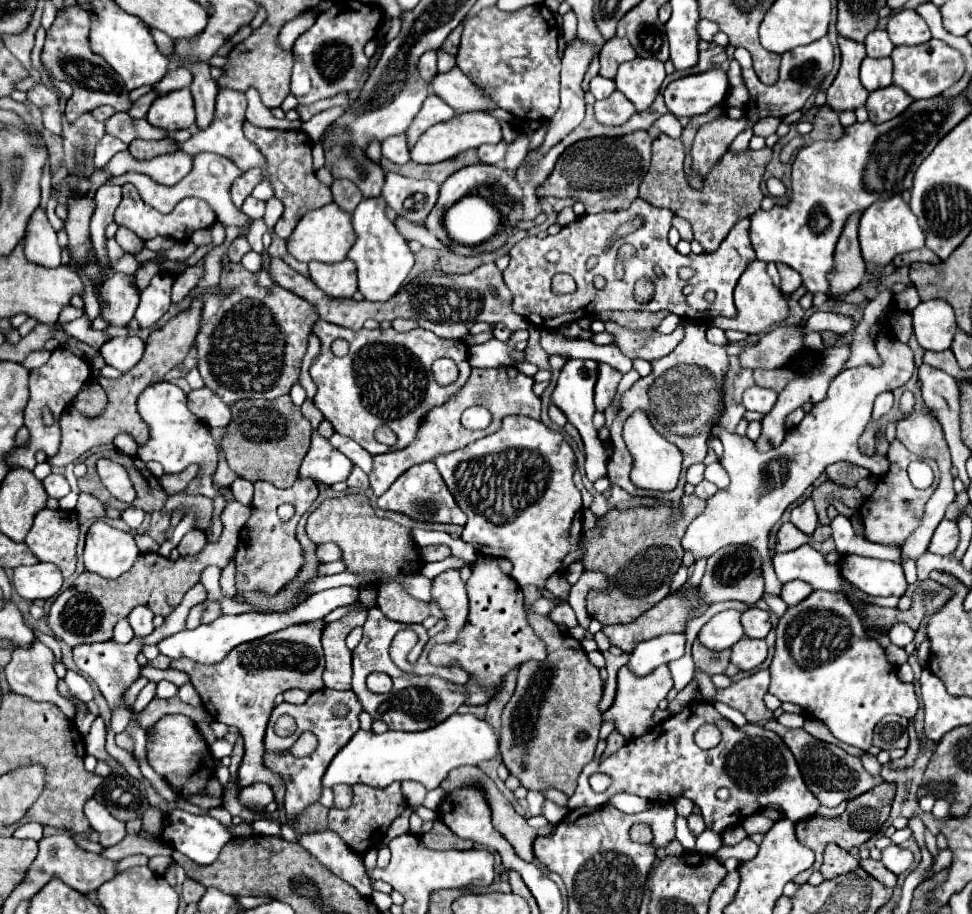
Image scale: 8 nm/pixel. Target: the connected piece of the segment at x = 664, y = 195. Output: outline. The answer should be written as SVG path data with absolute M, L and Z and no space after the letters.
M659 135L653 141L653 157L647 175L639 185L639 197L649 201L657 207L667 207L675 215L687 219L693 227L695 239L703 245L705 251L715 251L719 243L727 237L727 231L741 219L751 217L755 211L761 209L763 193L761 193L761 179L765 173L767 163L771 161L771 149L765 147L761 151L745 151L745 153L725 153L721 163L713 167L709 177L703 181L703 189L695 191L683 173L683 143L681 139L671 139L667 135Z

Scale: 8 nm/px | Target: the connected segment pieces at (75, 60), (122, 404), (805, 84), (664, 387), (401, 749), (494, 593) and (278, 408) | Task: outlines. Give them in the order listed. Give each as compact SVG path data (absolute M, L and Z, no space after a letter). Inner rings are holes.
M75 5L61 9L47 31L45 47L41 51L41 63L45 65L45 69L49 69L57 81L67 81L69 85L73 85L73 97L65 107L65 117L71 123L99 105L111 105L115 111L127 111L131 107L131 101L127 97L129 91L123 79L109 67L103 57L95 55L89 49L89 25L89 13L81 7Z
M197 295L191 301L191 305L189 305L187 311L177 313L161 329L155 329L149 335L145 353L141 357L141 363L137 363L137 367L133 367L131 371L123 373L119 379L99 379L99 385L107 393L107 407L103 409L101 415L97 415L97 417L85 417L79 411L73 411L73 409L67 409L67 413L61 415L61 419L59 419L59 427L61 427L61 449L59 449L59 453L53 459L47 459L49 465L67 465L67 463L75 461L75 457L79 457L85 451L89 451L91 447L113 443L113 439L119 433L129 433L139 447L141 447L141 443L147 443L147 439L149 439L147 425L141 419L141 415L137 413L135 401L137 401L139 393L147 385L153 385L157 381L163 381L163 377L173 367L177 367L179 363L183 363L183 359L187 357L189 349L193 347L193 339L197 337L197 327L201 325L201 307L203 307L203 295Z
M821 37L809 45L801 45L795 47L793 51L785 51L785 55L781 55L781 75L779 81L775 85L765 85L759 81L759 77L755 75L755 71L751 71L749 67L749 51L737 47L735 49L735 59L741 63L743 69L743 79L745 85L749 89L749 103L747 103L747 117L751 121L757 121L761 117L785 117L797 109L803 109L805 101L809 99L809 95L821 85L821 81L831 73L833 69L833 45L829 43L829 37Z
M685 319L685 339L665 357L653 359L651 367L653 371L647 377L641 377L639 381L633 383L631 389L627 389L621 395L615 419L611 423L611 457L607 461L607 477L613 485L619 485L631 495L647 495L647 491L637 489L630 480L632 468L632 457L626 449L621 431L625 419L641 409L647 413L651 425L655 427L657 433L661 433L665 439L675 443L681 453L683 453L683 473L679 477L679 485L671 493L659 495L665 503L671 503L671 507L679 507L679 499L683 495L683 485L685 485L685 471L689 465L699 463L707 455L707 439L711 437L711 429L719 423L719 417L723 415L723 381L729 371L729 359L725 355L723 347L711 345L705 339L705 325L697 321Z
M455 713L445 723L419 733L387 731L383 735L375 735L359 729L357 735L353 735L353 739L333 757L323 775L323 785L367 783L371 787L387 787L393 781L411 779L423 783L427 791L433 791L451 769L461 765L481 765L483 761L495 759L497 751L499 741L493 725L475 715Z
M479 555L473 567L473 575L467 581L467 593L469 617L467 625L459 633L457 643L435 645L429 653L429 661L435 665L449 665L455 661L469 675L473 675L487 693L493 693L503 685L505 673L513 667L529 659L545 659L545 643L541 643L525 619L521 587L499 569L495 557Z
M281 395L273 401L237 401L231 405L231 423L225 427L221 451L229 467L243 479L269 481L279 489L287 489L295 483L299 465L309 451L311 423L301 415L301 409L289 395Z

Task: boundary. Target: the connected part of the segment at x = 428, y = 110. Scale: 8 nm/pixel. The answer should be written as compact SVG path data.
M429 95L421 107L421 111L417 113L417 117L413 119L413 123L409 125L407 129L407 143L409 143L409 149L417 143L417 139L435 123L441 123L441 121L447 121L455 115L455 111L445 103L441 101L437 95Z

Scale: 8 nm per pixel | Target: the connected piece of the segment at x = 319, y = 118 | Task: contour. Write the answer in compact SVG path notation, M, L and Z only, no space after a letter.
M333 107L313 116L309 121L301 125L312 142L316 142L326 128L344 113L344 107Z

